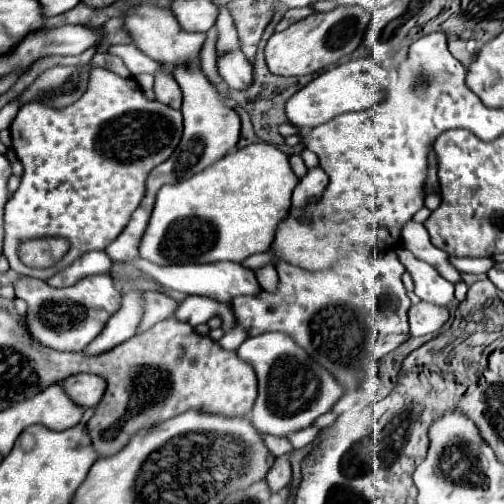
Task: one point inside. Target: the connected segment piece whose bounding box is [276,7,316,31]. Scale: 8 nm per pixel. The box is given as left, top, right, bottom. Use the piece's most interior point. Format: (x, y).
(292, 15)

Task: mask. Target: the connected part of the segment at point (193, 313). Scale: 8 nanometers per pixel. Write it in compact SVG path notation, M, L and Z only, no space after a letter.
M188 295L184 301L178 303L176 317L180 321L194 325L206 323L210 317L219 316L222 320L221 328L226 332L231 329L236 321L230 304L220 303L212 297L200 297L200 295Z

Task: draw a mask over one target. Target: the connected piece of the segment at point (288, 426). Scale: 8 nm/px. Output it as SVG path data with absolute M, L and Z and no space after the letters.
M286 333L248 337L236 353L242 361L250 363L258 375L258 399L250 413L250 421L258 433L286 437L292 431L310 427L316 417L328 413L344 395L344 389L340 389L330 373L314 363Z

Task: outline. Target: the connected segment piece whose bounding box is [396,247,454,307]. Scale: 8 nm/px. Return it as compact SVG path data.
M400 247L396 251L396 255L398 255L400 263L406 267L406 271L412 275L414 293L422 301L442 305L442 307L446 307L450 301L454 301L454 285L450 281L446 281L432 265L416 259L404 247Z

